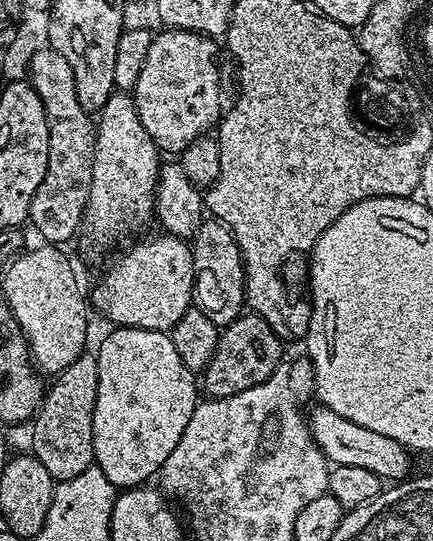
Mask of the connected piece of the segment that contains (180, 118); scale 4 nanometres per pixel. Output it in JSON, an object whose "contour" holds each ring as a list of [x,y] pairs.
{"contour":[[[165,28],[160,32],[153,35],[143,72],[139,72],[137,87],[131,93],[139,120],[143,120],[143,128],[147,128],[147,136],[151,136],[157,149],[180,152],[199,135],[210,133],[222,117],[217,46],[210,35],[196,34],[193,30]]]}

